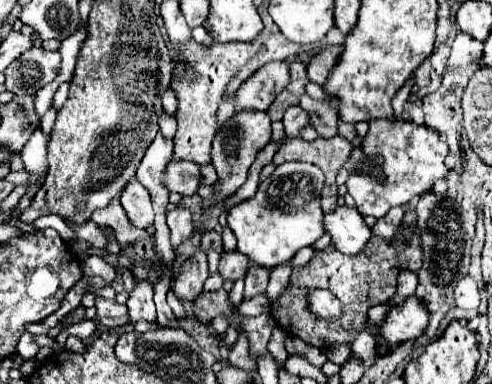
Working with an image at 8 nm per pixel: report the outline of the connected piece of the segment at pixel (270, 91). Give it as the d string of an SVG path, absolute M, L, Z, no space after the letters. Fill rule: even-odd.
M274 60L256 70L236 92L236 110L268 110L270 102L288 86L290 68L286 60Z

